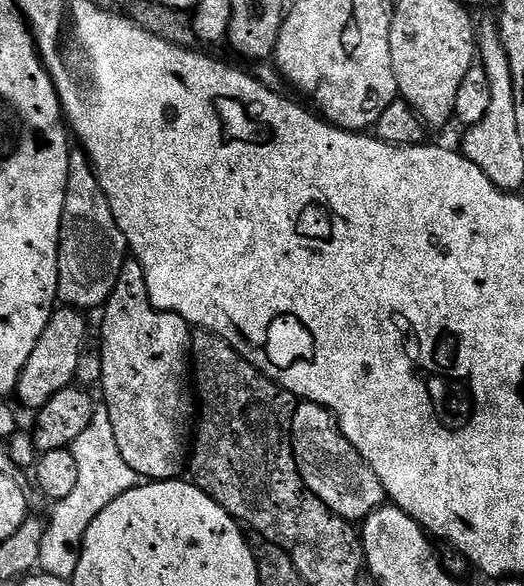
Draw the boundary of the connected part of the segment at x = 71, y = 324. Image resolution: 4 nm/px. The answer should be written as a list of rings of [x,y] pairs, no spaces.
[[[59,306],[52,313],[44,333],[40,333],[40,341],[36,341],[36,349],[32,349],[32,357],[28,357],[28,365],[20,373],[20,381],[16,392],[26,407],[37,409],[48,405],[56,393],[75,382],[76,364],[80,362],[80,349],[84,349],[88,338],[86,332],[87,316],[77,307]]]

